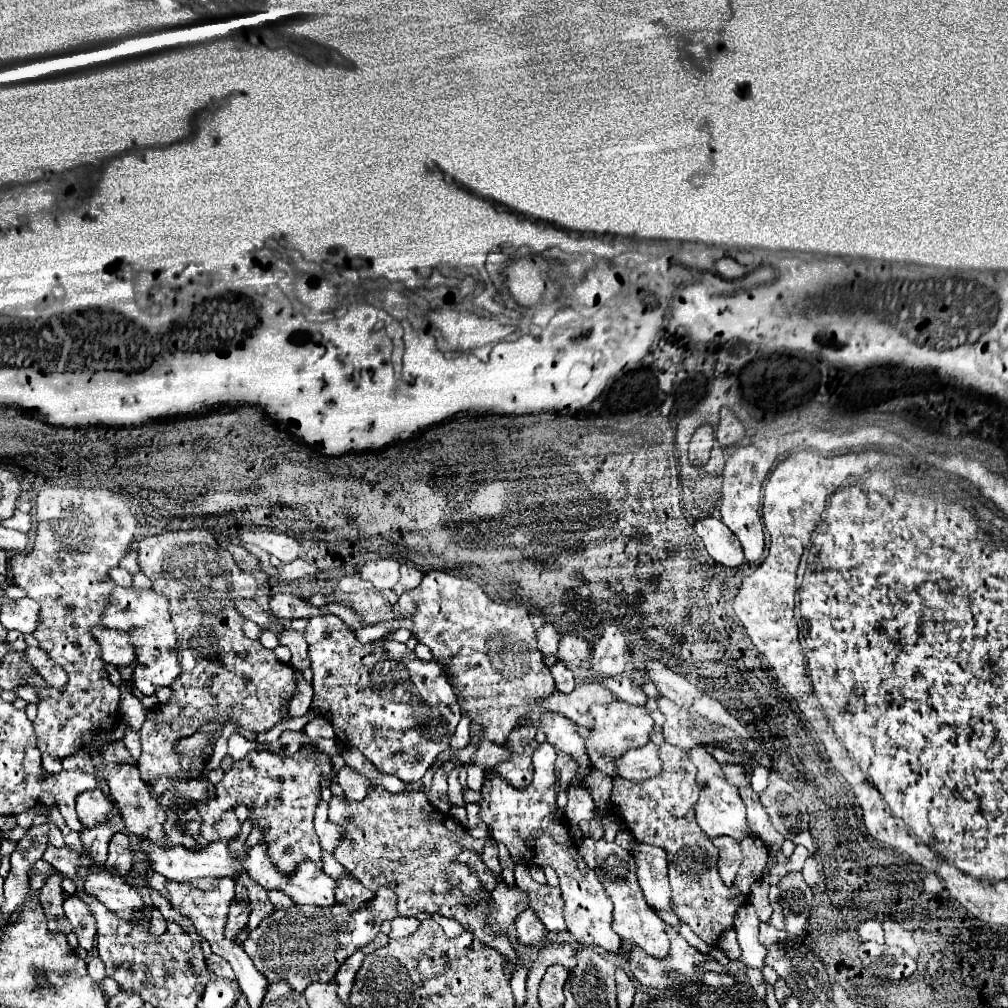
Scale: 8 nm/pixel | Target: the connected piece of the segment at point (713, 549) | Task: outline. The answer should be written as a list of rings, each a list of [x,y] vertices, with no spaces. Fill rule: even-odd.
[[[702,518],[694,526],[696,534],[702,538],[708,554],[722,566],[736,568],[744,562],[744,552],[738,538],[728,530],[728,526],[718,518]]]

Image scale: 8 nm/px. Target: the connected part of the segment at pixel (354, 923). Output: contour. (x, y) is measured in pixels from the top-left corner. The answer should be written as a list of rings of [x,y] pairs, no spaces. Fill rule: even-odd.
[[[382,886],[374,900],[358,912],[346,912],[340,904],[322,908],[322,912],[314,906],[300,906],[304,912],[276,910],[262,920],[260,928],[250,932],[244,942],[244,952],[270,982],[288,982],[294,990],[304,992],[312,982],[332,982],[340,964],[356,950],[370,944],[378,936],[384,920],[394,920],[398,916],[396,902],[398,896],[388,886]]]

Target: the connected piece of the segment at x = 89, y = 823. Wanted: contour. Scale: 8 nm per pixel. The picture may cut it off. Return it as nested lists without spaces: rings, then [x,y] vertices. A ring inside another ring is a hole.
[[[100,788],[82,792],[82,794],[78,796],[76,812],[78,812],[80,822],[82,822],[86,828],[94,828],[94,826],[102,824],[102,822],[106,820],[106,816],[108,816],[110,810],[112,810],[112,802],[102,794]]]

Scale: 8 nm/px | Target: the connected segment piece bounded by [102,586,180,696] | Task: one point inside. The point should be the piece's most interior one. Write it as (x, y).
(143, 615)

